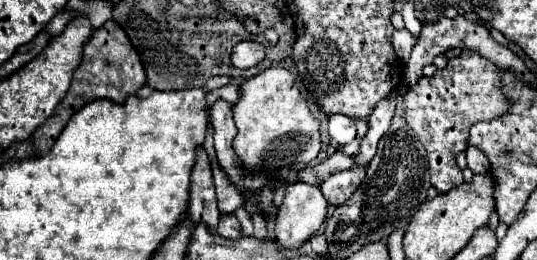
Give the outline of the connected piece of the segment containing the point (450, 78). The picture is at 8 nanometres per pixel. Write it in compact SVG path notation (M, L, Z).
M463 50L457 58L451 58L443 70L437 70L431 78L421 78L405 96L407 122L419 142L427 150L431 184L439 192L447 192L463 182L463 174L455 164L459 152L469 146L469 128L475 122L501 116L507 108L501 92L501 72L497 66L483 58L475 50Z

